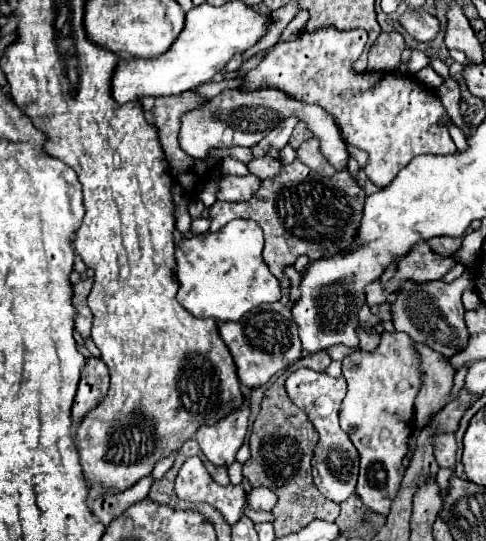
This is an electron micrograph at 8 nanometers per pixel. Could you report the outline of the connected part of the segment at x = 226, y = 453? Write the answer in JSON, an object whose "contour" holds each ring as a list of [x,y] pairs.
{"contour":[[[244,394],[244,404],[234,408],[228,416],[216,424],[202,424],[194,434],[204,456],[216,466],[230,466],[236,460],[236,452],[244,442],[246,424],[250,416],[250,404]]]}

